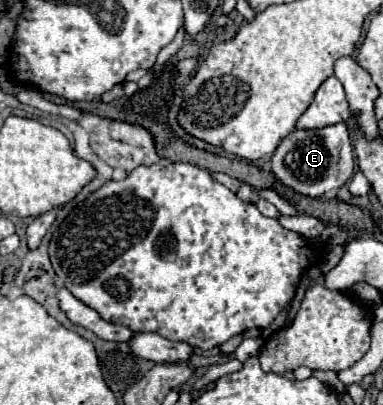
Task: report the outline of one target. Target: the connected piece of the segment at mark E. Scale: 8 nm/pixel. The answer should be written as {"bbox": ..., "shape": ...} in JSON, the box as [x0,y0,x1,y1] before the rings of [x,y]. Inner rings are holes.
{"bbox":[272,124,348,198],"shape":[[[334,124],[318,130],[294,130],[290,132],[272,154],[272,174],[290,192],[318,198],[330,190],[338,190],[338,162],[340,162],[340,142],[348,138],[346,124]]]}

